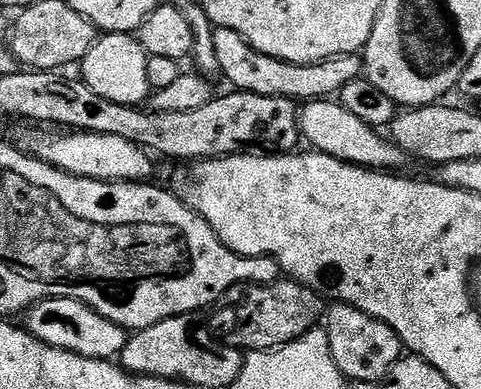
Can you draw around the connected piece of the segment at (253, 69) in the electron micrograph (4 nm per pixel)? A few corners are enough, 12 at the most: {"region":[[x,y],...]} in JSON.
{"region":[[215,30],[213,58],[233,90],[295,103],[335,98],[356,55],[291,65]]}

